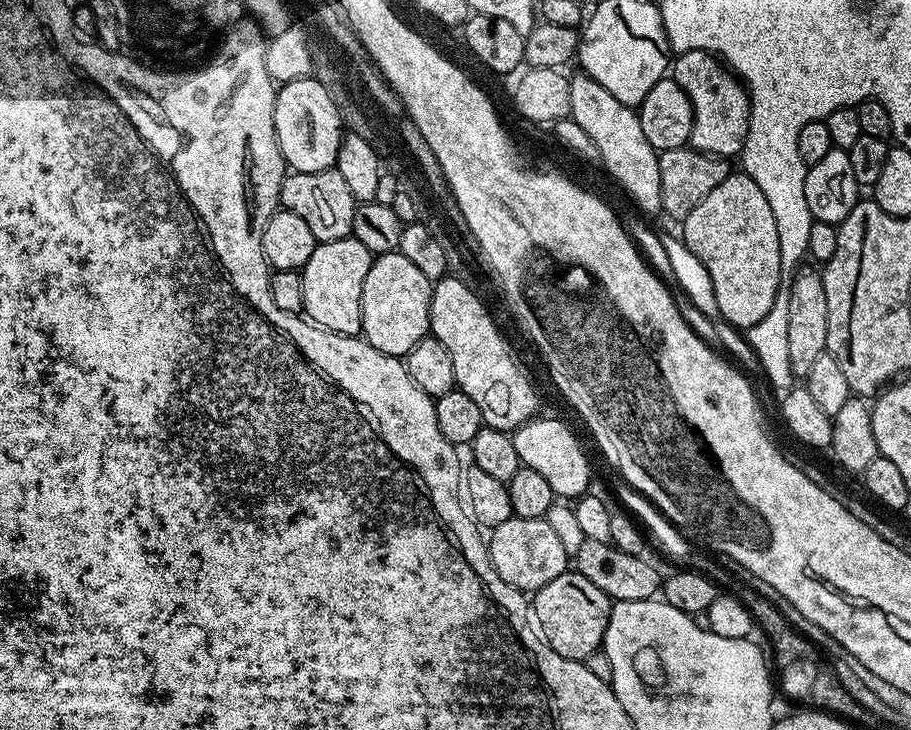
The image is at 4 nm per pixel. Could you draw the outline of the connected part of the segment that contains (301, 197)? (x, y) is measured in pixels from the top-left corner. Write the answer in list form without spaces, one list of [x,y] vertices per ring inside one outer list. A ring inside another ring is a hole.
[[[335,167],[317,172],[289,171],[280,187],[279,207],[290,214],[298,214],[298,218],[302,218],[306,226],[310,226],[316,241],[322,244],[341,240],[352,234],[357,203],[342,174],[338,174]]]

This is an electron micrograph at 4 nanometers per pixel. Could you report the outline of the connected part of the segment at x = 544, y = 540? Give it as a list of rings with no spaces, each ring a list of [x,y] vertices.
[[[512,516],[502,526],[491,529],[487,537],[490,560],[494,562],[494,570],[502,574],[505,582],[510,582],[525,594],[534,594],[546,582],[554,582],[561,574],[569,571],[570,557],[562,550],[562,542],[554,534],[554,529],[545,518],[518,518]]]

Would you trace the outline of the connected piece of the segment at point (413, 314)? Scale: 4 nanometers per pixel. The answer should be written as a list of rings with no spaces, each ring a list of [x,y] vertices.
[[[397,250],[382,252],[373,259],[370,274],[366,274],[366,283],[362,286],[362,336],[374,350],[382,350],[382,354],[390,354],[401,358],[407,357],[408,351],[423,336],[430,332],[430,302],[432,301],[433,281],[418,270],[409,258]]]

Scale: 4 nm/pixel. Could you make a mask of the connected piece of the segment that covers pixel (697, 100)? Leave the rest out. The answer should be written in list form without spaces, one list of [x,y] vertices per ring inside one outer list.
[[[689,50],[679,53],[670,64],[671,79],[690,98],[692,107],[691,147],[707,156],[721,158],[739,157],[744,150],[746,134],[750,130],[752,107],[748,101],[748,90],[739,76],[710,52]]]

